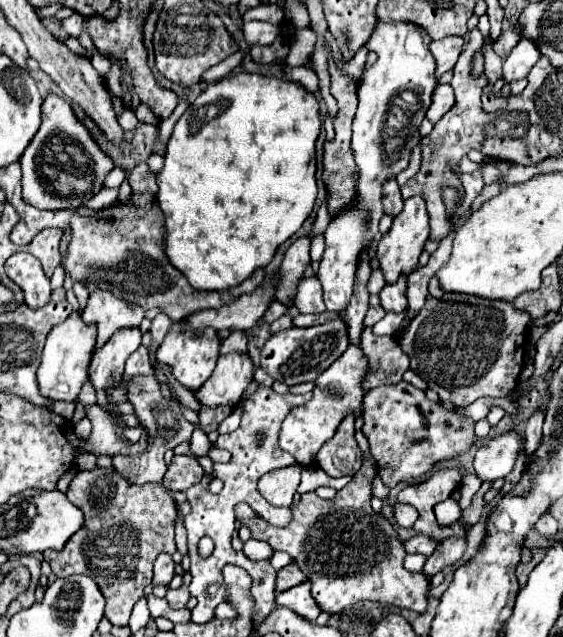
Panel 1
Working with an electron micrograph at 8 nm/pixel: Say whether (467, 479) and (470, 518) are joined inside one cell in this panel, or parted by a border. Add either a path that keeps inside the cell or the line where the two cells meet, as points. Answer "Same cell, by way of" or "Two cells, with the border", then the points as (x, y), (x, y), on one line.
Two cells, with the border (462, 510), (466, 510), (466, 508), (468, 508), (471, 505), (473, 497), (476, 495), (476, 492), (478, 492), (480, 486), (483, 483)

